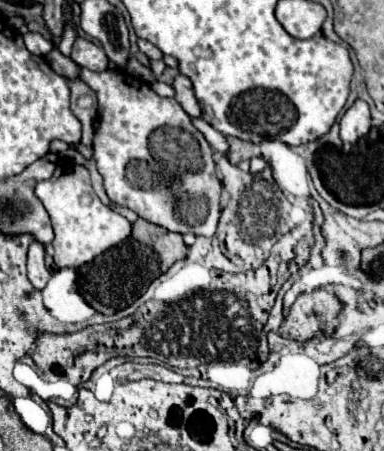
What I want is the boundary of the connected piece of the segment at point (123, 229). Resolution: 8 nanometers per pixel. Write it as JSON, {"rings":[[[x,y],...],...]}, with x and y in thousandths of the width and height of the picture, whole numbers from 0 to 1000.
{"rings":[[[161,368],[156,381],[141,381],[141,395],[99,404],[94,435],[125,466],[141,501],[141,581],[167,594],[203,594],[224,581],[240,581],[250,568],[307,541],[307,523],[339,519],[339,497],[302,470],[286,470],[234,408],[234,386],[219,368]]]}

